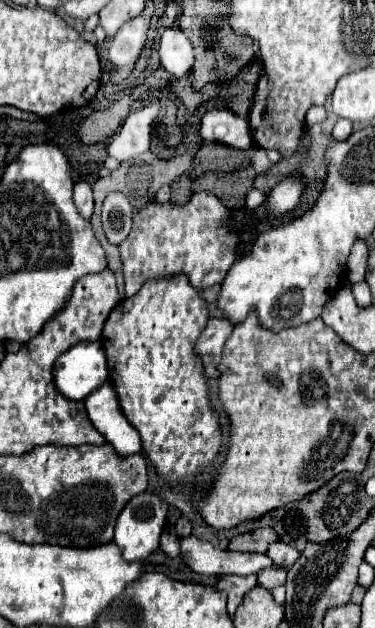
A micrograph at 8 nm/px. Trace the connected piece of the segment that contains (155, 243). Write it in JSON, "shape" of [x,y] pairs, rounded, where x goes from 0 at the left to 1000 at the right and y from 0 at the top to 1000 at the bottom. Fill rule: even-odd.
{"shape":[[[520,306],[488,328],[397,322],[355,341],[355,366],[317,389],[328,414],[333,471],[355,471],[392,446],[424,439],[493,436],[515,459],[541,462],[584,452],[632,411],[637,373],[616,366],[616,338],[584,315]]]}

